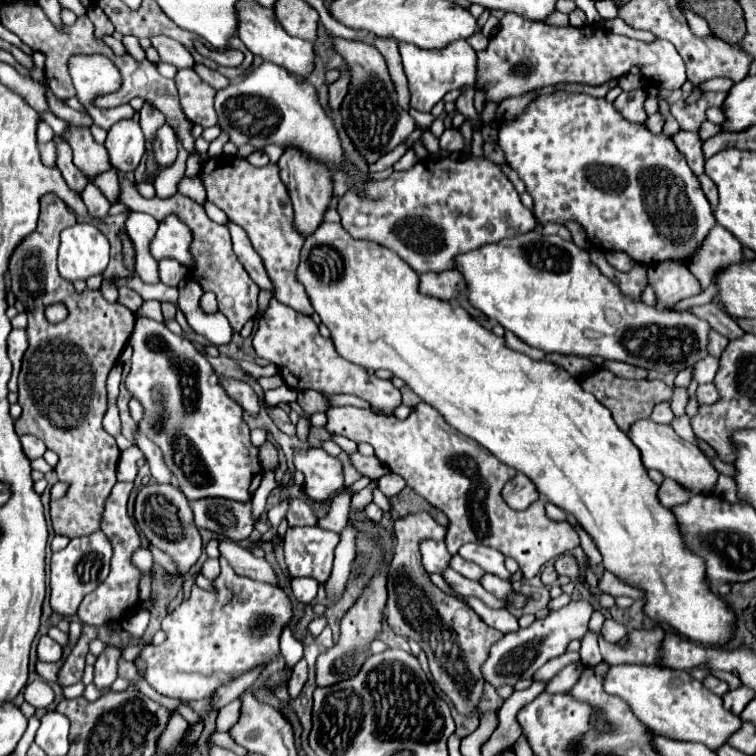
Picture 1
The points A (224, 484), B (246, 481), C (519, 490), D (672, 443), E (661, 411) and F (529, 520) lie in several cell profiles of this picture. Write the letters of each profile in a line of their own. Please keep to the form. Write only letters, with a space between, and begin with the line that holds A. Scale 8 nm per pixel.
A B
C
D
E
F

